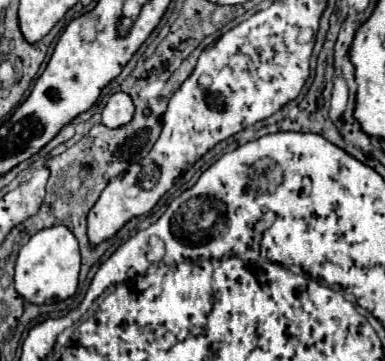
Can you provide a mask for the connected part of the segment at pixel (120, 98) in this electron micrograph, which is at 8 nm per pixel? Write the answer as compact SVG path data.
M117 92L109 98L105 110L103 110L103 118L101 122L107 126L107 128L119 128L127 122L131 122L131 116L135 112L135 104L131 100L129 94L125 92Z

